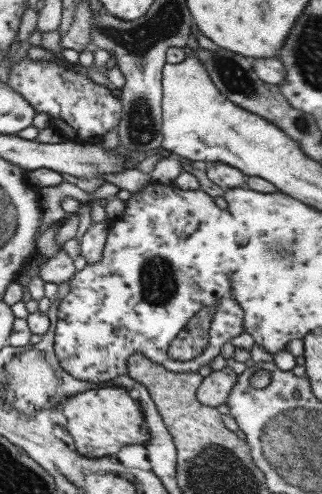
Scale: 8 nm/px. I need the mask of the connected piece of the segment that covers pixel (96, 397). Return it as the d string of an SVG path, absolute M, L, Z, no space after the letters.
M94 386L92 390L84 390L66 398L62 405L64 406L64 416L68 420L66 428L76 440L76 448L82 456L88 458L102 458L116 454L122 446L126 444L144 445L150 440L150 431L148 431L143 411L137 401L134 401L128 394L128 389L119 386Z

